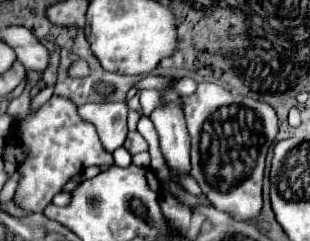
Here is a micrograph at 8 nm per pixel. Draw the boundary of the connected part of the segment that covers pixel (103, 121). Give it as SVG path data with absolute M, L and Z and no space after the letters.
M99 102L79 106L79 114L83 120L97 128L97 134L107 152L123 146L127 138L127 112L129 106L125 102Z

